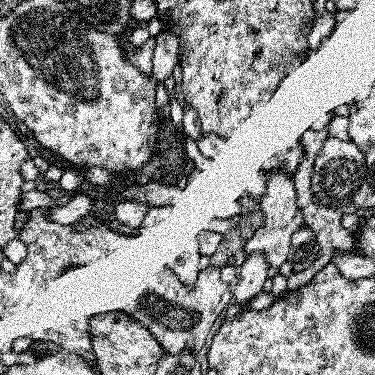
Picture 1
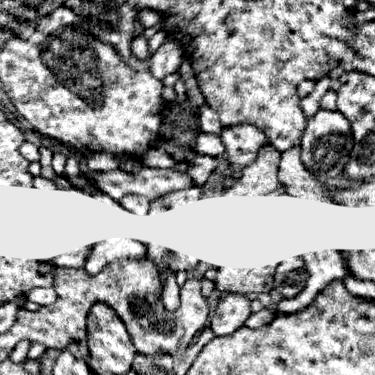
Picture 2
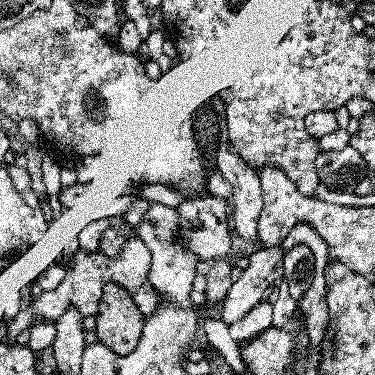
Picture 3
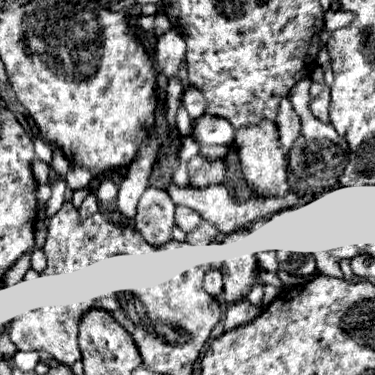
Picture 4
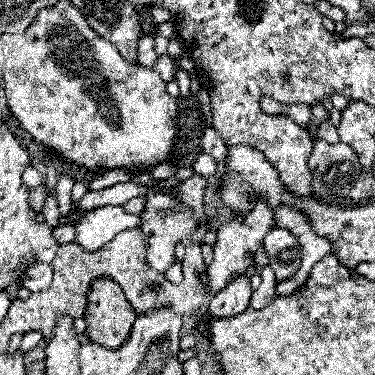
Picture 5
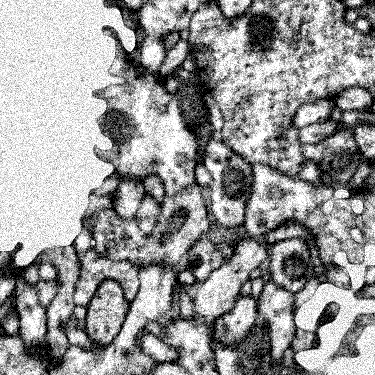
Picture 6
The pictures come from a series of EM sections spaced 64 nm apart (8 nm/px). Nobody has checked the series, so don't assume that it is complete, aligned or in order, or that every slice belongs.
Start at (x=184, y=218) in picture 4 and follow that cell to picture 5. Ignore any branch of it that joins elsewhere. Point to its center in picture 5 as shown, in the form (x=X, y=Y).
(x=166, y=222)

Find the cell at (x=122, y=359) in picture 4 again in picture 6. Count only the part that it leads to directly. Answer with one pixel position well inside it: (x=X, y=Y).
(x=106, y=312)

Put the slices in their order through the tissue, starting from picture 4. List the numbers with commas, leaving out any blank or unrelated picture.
4, 1, 2, 5, 3, 6

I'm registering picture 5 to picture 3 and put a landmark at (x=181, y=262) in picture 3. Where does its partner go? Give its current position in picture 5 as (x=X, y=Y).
(x=165, y=241)

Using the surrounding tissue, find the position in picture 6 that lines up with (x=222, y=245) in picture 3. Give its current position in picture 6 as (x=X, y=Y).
(x=201, y=229)

